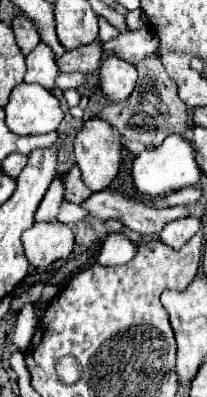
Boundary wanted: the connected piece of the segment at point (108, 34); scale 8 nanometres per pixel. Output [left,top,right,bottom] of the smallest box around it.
[100,16,118,40]

